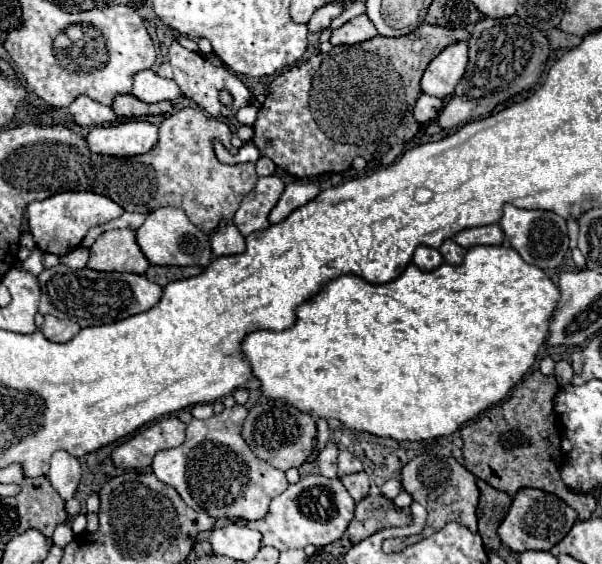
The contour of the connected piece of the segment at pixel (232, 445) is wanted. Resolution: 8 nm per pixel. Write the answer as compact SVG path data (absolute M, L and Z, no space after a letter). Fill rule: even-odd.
M235 405L231 409L223 409L219 415L213 415L209 419L203 419L203 421L193 419L187 425L187 439L183 445L159 451L155 455L155 459L151 463L155 477L159 481L175 487L175 491L183 497L183 501L197 513L207 513L213 519L217 519L217 517L243 517L249 521L263 519L269 511L271 499L281 495L289 487L289 483L287 483L283 471L257 459L253 455L253 451L249 449L247 441L241 435L247 415L249 415L249 409L245 405Z

